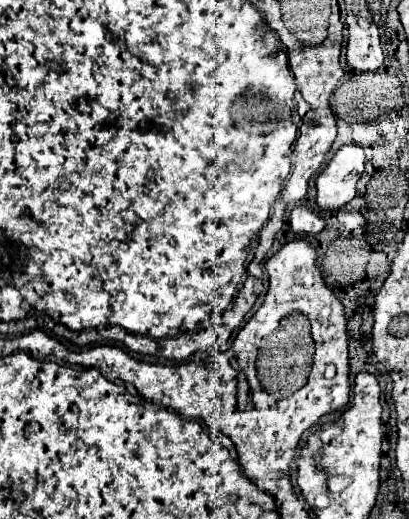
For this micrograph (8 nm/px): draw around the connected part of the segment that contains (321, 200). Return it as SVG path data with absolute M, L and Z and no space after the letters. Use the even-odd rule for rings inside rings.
M356 143L342 145L326 169L316 179L316 205L320 209L338 209L356 195L356 181L364 171L364 149Z

